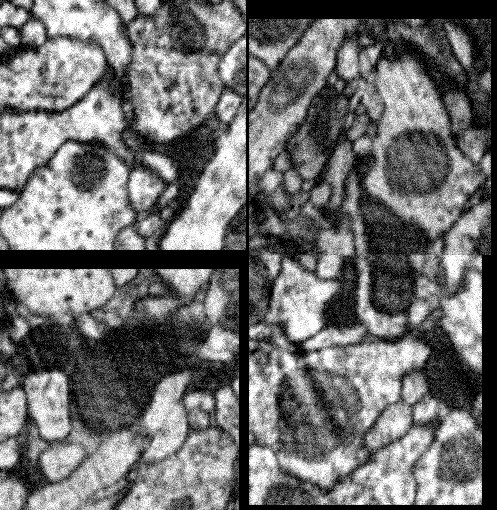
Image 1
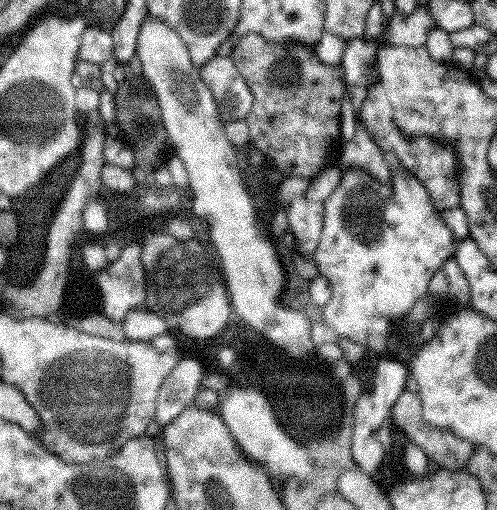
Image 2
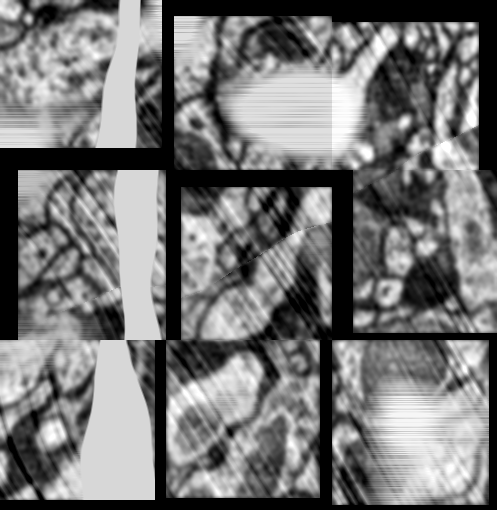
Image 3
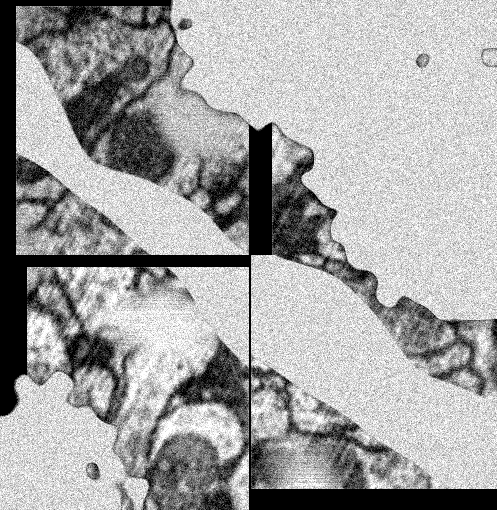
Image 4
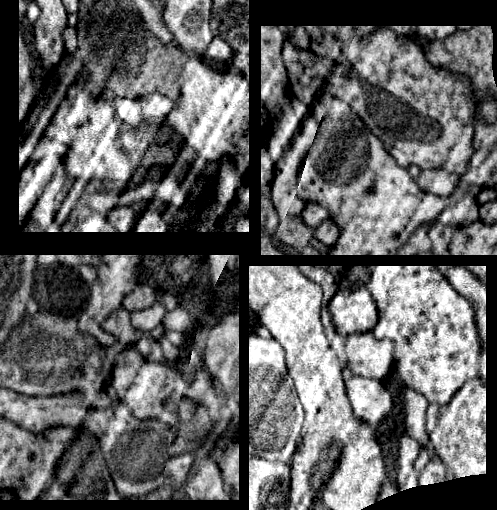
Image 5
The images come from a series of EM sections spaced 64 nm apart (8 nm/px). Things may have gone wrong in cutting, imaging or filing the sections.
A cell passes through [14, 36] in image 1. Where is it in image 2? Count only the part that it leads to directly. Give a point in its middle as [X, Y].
[464, 58]

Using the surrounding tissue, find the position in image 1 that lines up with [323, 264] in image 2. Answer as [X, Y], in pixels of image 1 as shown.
[125, 223]

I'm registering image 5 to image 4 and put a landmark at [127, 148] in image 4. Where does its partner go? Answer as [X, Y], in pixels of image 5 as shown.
[354, 148]

